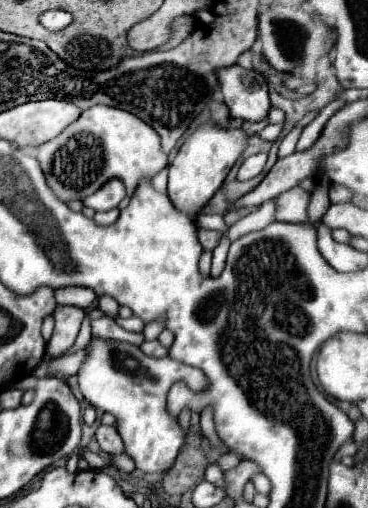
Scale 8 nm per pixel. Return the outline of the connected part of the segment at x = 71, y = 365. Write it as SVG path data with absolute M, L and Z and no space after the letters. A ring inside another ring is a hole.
M83 348L83 350L79 350L79 352L75 352L75 354L69 354L69 356L65 356L65 358L53 360L51 368L53 368L53 370L59 370L59 372L65 372L65 374L69 374L69 376L73 376L73 374L79 372L81 364L85 362L85 356L87 356L87 350Z

